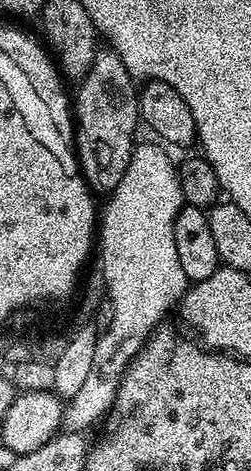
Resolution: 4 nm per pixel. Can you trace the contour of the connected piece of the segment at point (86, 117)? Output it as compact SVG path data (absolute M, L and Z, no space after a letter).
M103 47L98 50L93 59L93 67L88 73L83 76L83 80L78 82L76 93L73 93L73 121L77 126L75 130L75 151L79 159L79 170L83 172L83 177L87 181L87 188L94 191L96 194L109 195L117 187L117 183L121 183L121 179L125 179L125 167L129 167L129 159L133 155L137 144L135 138L135 128L140 128L141 118L139 115L139 99L137 96L137 81L132 77L131 72L125 67L125 63L121 63L119 54L110 47Z

